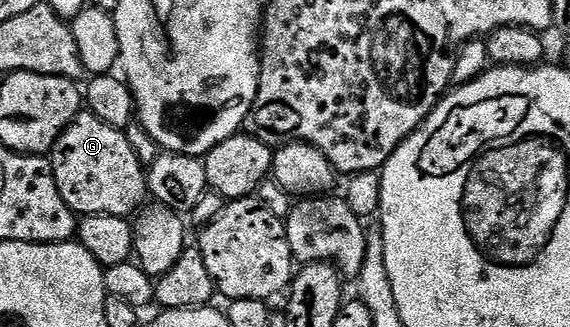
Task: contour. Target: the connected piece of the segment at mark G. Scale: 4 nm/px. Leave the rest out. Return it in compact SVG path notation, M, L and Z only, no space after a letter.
M82 111L77 118L61 132L61 137L51 150L53 174L59 187L59 195L68 203L69 208L78 215L111 215L112 217L132 218L147 201L147 171L135 159L131 143L127 143L122 130L103 123L94 113Z

